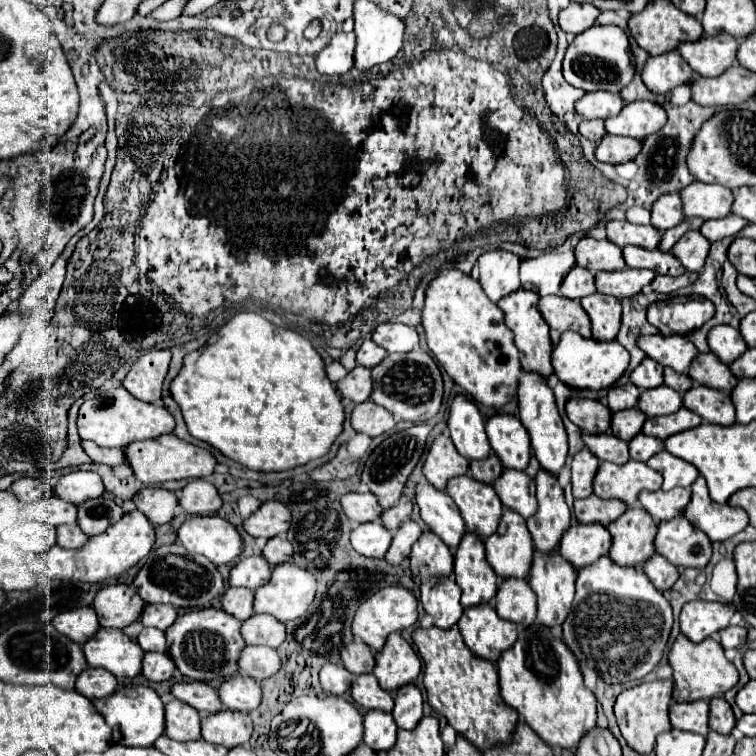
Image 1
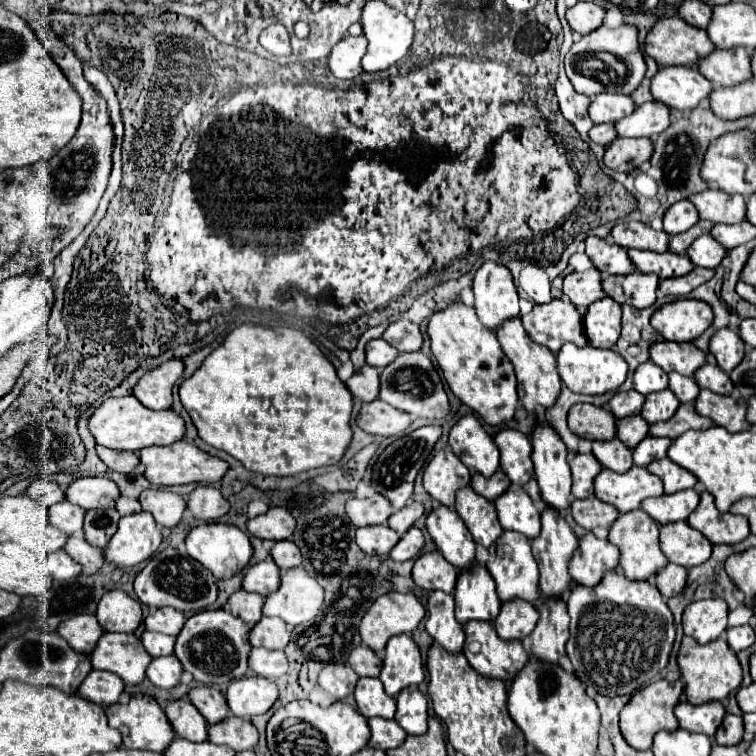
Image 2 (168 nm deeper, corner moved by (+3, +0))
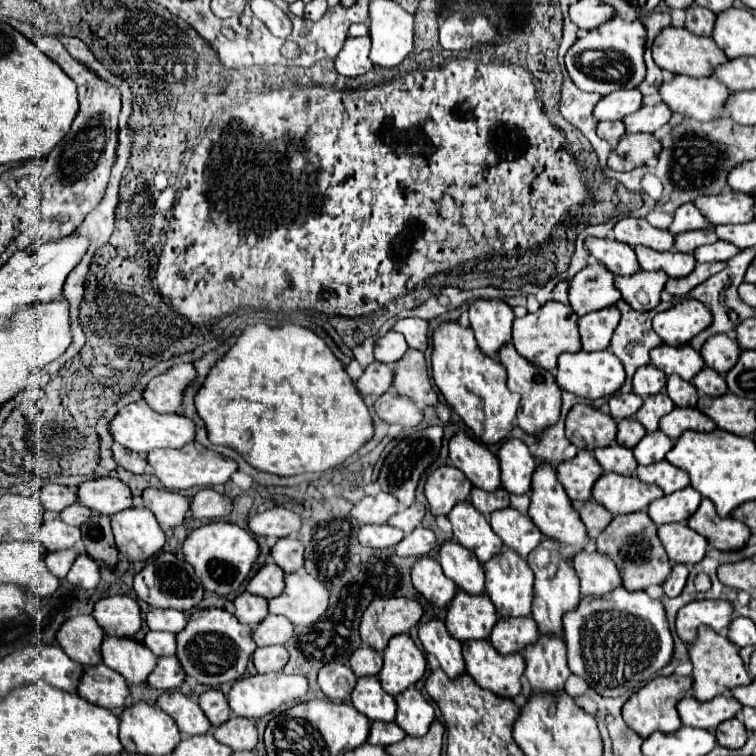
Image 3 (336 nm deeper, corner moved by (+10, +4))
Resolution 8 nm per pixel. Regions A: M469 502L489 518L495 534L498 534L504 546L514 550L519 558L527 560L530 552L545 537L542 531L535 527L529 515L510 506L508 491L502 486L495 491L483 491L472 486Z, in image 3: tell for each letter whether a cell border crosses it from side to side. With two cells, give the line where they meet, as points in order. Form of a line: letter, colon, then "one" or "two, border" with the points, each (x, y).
A: two, border (509, 506), (496, 509), (487, 516)

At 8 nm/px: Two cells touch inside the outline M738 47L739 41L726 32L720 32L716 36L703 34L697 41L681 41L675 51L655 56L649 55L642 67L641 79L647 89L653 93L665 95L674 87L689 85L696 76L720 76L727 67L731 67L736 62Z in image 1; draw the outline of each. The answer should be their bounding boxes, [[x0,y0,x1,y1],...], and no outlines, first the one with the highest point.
[[677,32,739,76],[641,50,696,95]]

